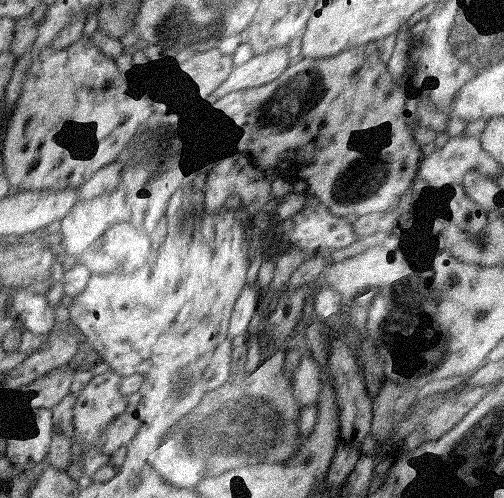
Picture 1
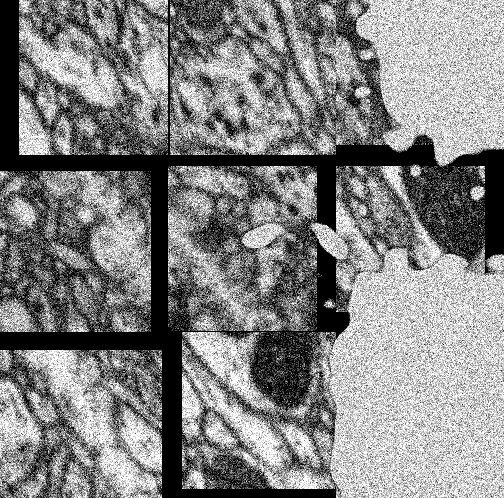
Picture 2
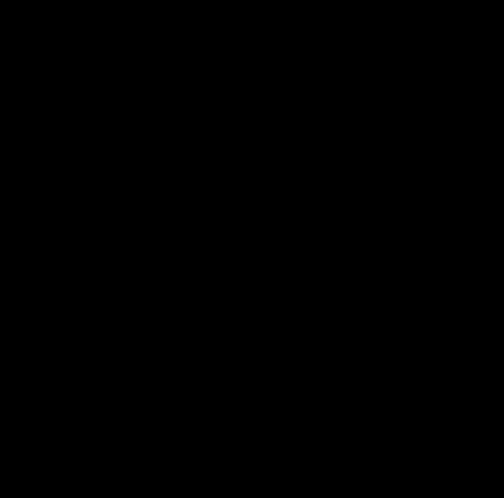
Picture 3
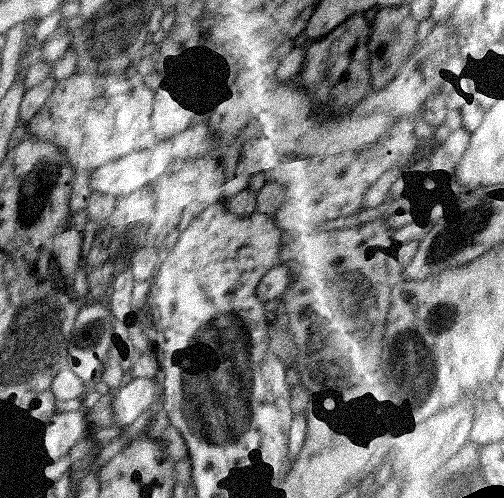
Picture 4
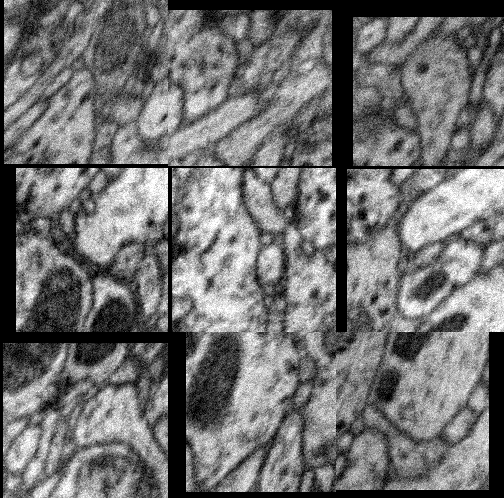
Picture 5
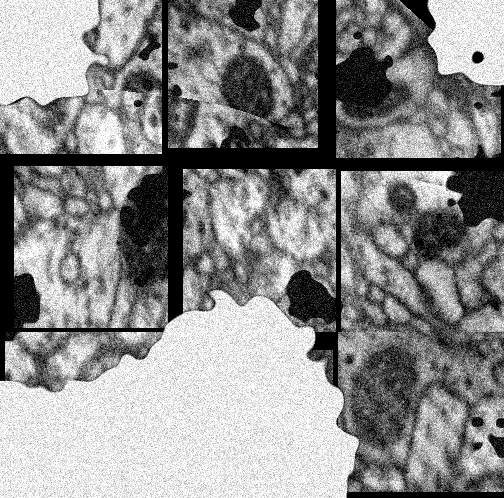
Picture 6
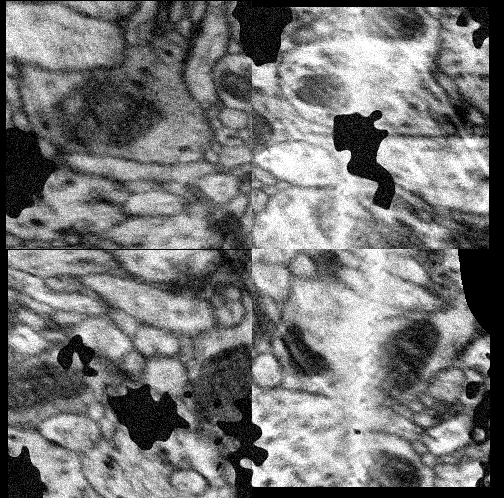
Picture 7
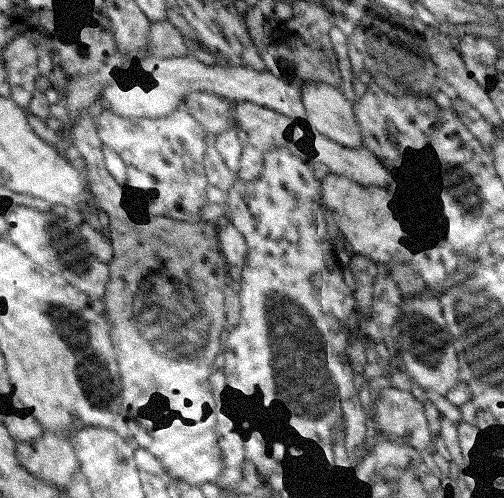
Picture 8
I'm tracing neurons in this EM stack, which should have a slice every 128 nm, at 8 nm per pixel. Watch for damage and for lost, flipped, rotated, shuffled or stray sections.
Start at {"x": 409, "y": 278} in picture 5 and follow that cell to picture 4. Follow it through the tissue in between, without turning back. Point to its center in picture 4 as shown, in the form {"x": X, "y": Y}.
{"x": 470, "y": 230}

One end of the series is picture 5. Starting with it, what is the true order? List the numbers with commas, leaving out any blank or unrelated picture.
5, 8, 4, 2, 1, 6, 7

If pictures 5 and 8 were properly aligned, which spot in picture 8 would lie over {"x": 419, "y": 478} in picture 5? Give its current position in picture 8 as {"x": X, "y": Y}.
{"x": 55, "y": 483}

